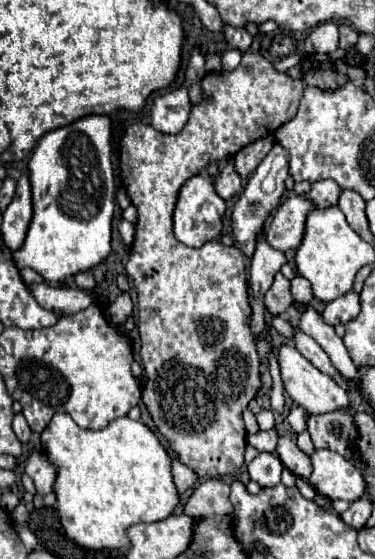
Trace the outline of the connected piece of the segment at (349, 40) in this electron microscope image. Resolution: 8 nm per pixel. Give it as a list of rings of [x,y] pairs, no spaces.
[[[339,24],[339,34],[341,34],[339,46],[345,48],[345,50],[349,50],[351,46],[355,46],[355,42],[357,42],[357,38],[359,38],[359,34],[357,34],[349,24]]]

